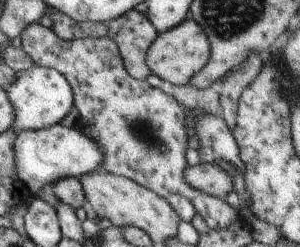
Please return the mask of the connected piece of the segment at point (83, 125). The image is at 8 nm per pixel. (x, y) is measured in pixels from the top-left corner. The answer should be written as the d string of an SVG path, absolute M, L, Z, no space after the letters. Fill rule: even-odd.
M33 23L22 32L22 46L31 55L36 66L54 68L62 73L73 85L74 106L79 117L74 127L87 138L96 142L104 156L105 172L126 176L144 187L169 199L174 194L187 197L196 213L212 229L225 228L233 222L243 222L237 209L227 205L223 199L206 195L191 188L186 179L187 171L187 109L166 89L157 89L147 81L132 77L127 72L120 48L110 38L83 38L62 41L53 28L47 29L41 23Z

